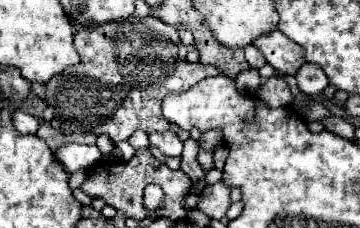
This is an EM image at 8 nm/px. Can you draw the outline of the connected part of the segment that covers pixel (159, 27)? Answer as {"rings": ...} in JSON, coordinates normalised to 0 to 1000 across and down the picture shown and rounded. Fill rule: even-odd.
{"rings":[[[361,79],[333,105],[267,105],[256,123],[233,123],[211,140],[206,202],[222,237],[222,281],[189,298],[178,325],[156,333],[128,368],[128,456],[156,482],[156,518],[172,526],[178,579],[261,579],[300,588],[317,623],[356,614],[372,570],[400,579],[450,579],[467,570],[472,544],[450,509],[450,430],[478,404],[511,404],[533,386],[544,360],[578,333],[606,333],[611,307],[600,289],[528,281],[517,263],[517,211],[500,184],[494,132],[483,114],[456,105],[444,79]]]}

